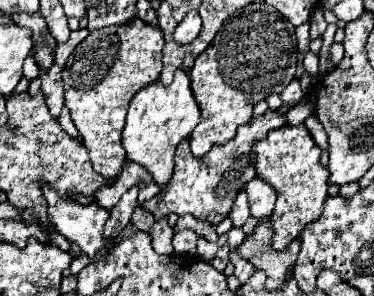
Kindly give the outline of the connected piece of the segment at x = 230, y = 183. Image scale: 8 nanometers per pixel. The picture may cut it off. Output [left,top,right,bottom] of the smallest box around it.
[143,110,285,226]

